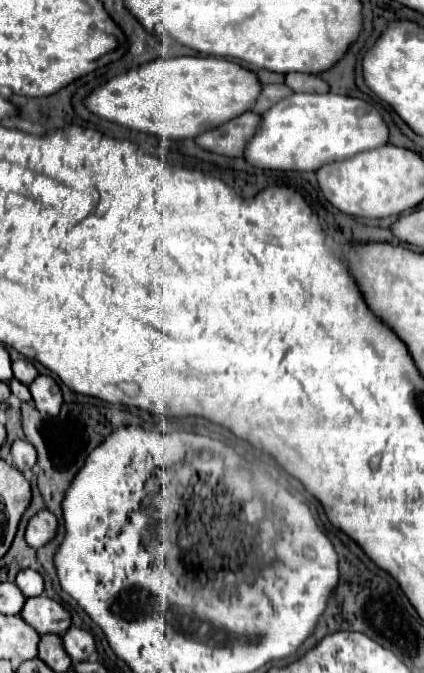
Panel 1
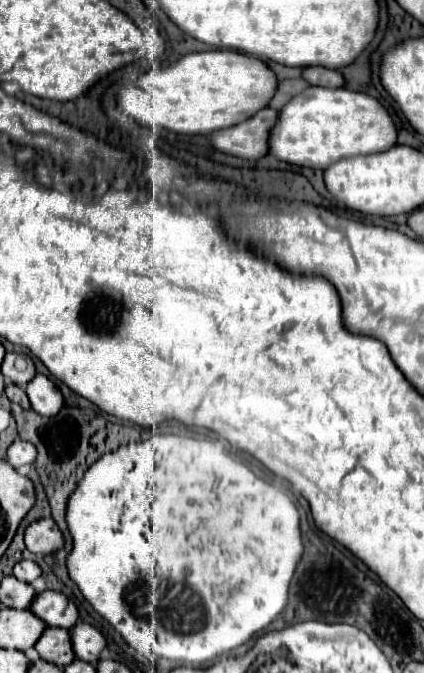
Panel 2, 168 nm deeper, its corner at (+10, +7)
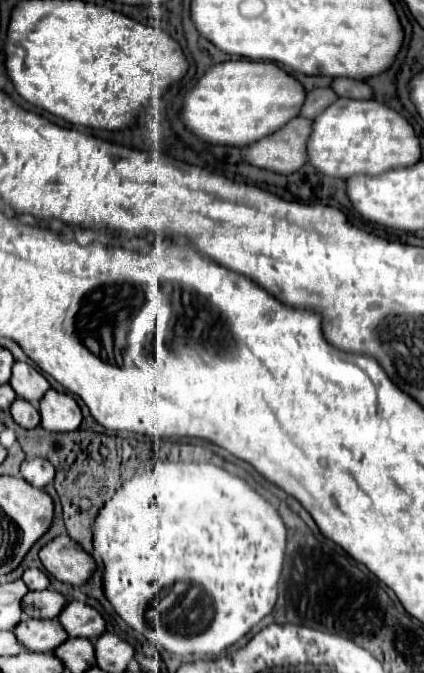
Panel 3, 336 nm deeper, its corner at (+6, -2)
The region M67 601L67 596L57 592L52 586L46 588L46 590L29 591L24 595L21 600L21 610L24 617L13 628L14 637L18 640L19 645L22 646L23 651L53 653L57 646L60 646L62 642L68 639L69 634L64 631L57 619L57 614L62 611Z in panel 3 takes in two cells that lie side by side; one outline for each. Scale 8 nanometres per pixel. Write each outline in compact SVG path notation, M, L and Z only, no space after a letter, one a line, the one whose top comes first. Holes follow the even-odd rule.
M53 587L41 591L29 591L21 600L24 616L33 619L53 619L67 604L66 595L57 592Z
M24 616L16 623L13 633L23 651L37 653L53 653L69 637L57 618L33 619Z

